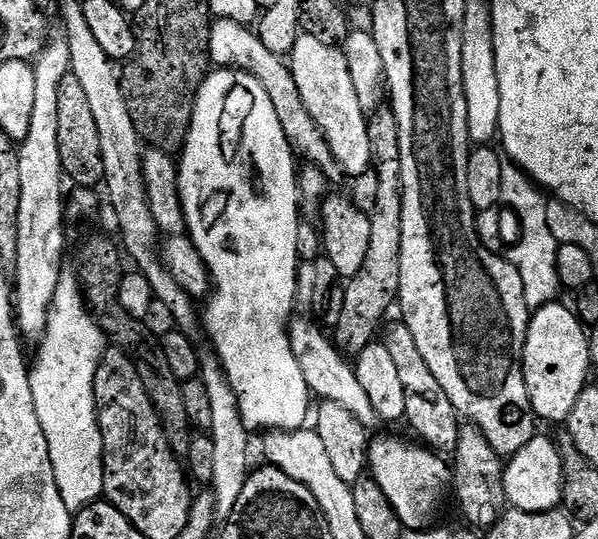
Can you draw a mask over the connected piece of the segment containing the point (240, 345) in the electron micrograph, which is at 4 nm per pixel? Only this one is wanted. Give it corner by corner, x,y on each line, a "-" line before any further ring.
215,69
208,74
198,93
195,94
191,127
187,131
187,140
183,142
181,154
177,159
179,168
179,196
183,206
183,216
187,222
185,228
191,243
197,249
201,261
207,266
210,291
206,296
207,308
201,311
201,327
207,331
210,350
214,351
216,359
223,367
227,376
231,392
235,394
235,402
239,405
239,412
243,424
248,432
266,433
268,431
298,431
307,419
307,410
311,407
313,396
305,385
305,373
301,373
301,365
297,365
297,357
291,348
289,324
293,318
291,310
297,307
297,281
301,260
297,253
297,229
301,222
301,200
299,197
299,180
297,166
295,167
296,152
291,149
291,142
285,137
285,129
281,129
281,121
277,121
277,109
273,109
273,101
269,101
269,93
265,93
265,85
257,81
248,71
234,69

